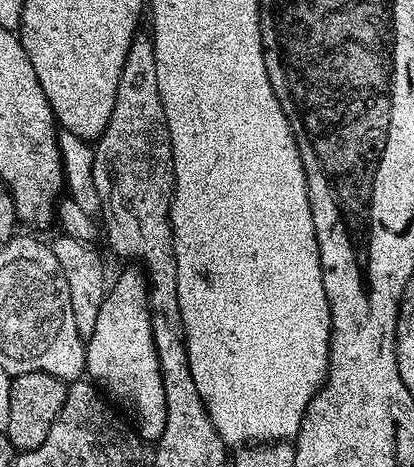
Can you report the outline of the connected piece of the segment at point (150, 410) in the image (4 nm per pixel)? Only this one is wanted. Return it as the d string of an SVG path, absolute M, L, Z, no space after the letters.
M127 269L116 281L112 280L103 296L101 311L97 311L97 327L93 327L93 335L85 341L85 373L127 408L126 416L133 422L140 442L155 443L165 431L165 387L153 343L151 304L147 298L149 286L146 276L135 269Z

